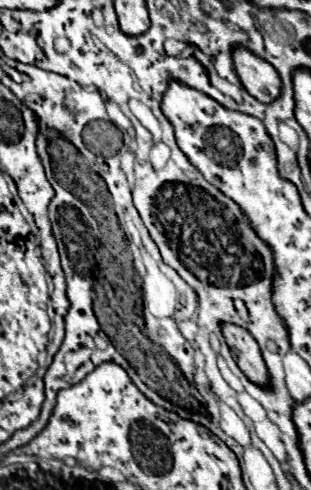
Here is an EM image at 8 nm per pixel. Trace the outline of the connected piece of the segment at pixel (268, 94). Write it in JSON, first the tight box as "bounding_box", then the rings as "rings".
{"bounding_box":[232,45,280,103],"rings":[[[240,45],[234,47],[232,59],[240,83],[252,97],[256,97],[262,103],[270,103],[280,95],[280,75],[276,75],[276,69],[268,61],[260,59],[258,55]]]}

